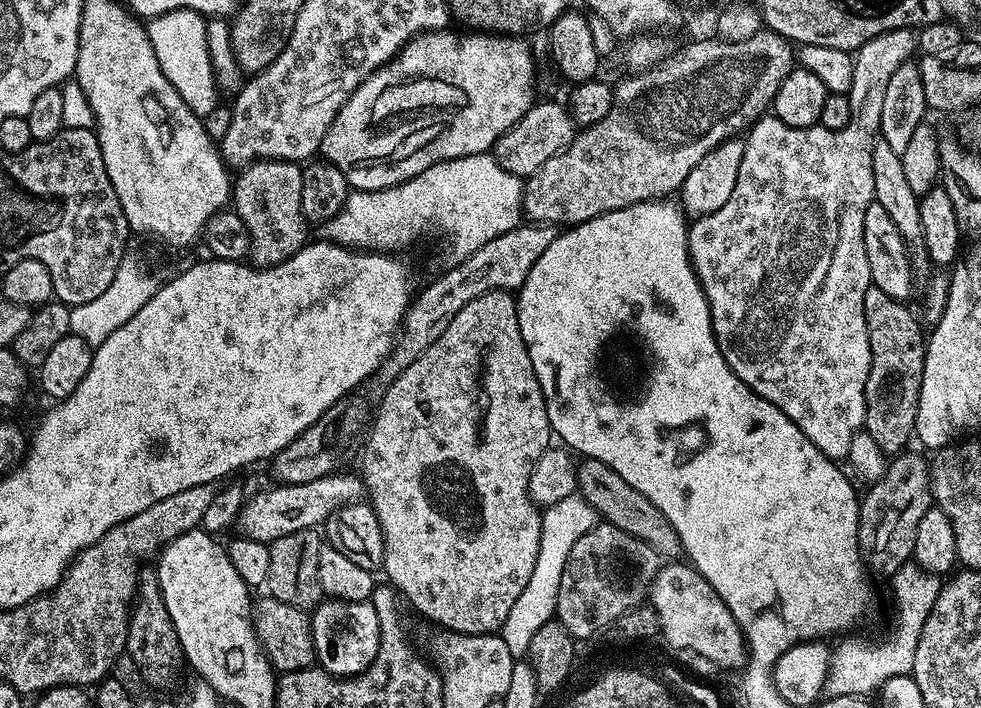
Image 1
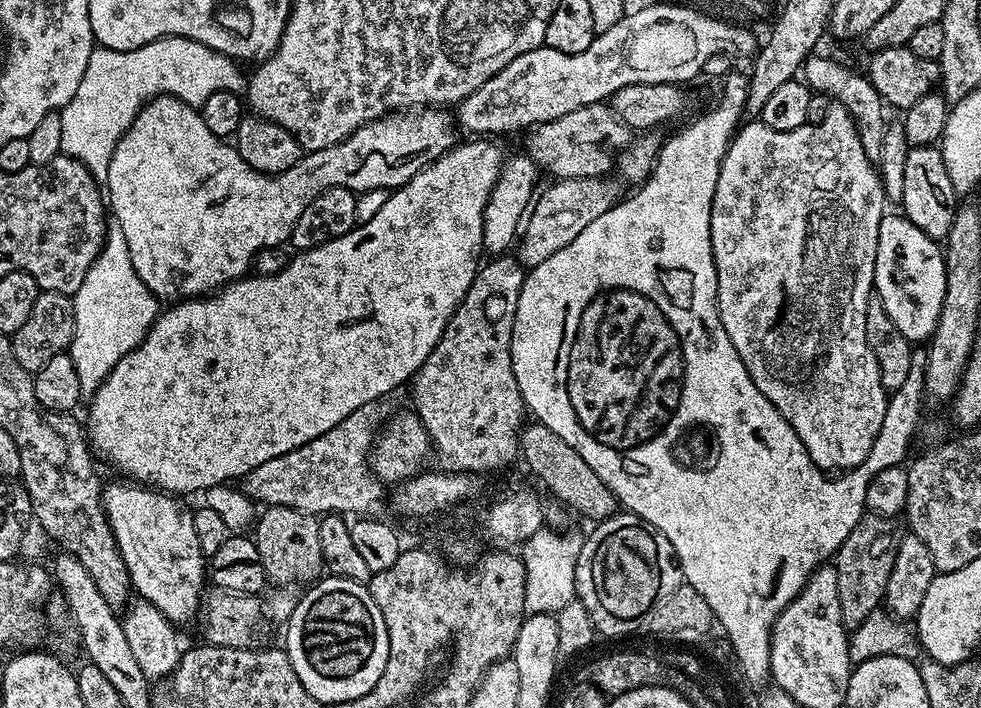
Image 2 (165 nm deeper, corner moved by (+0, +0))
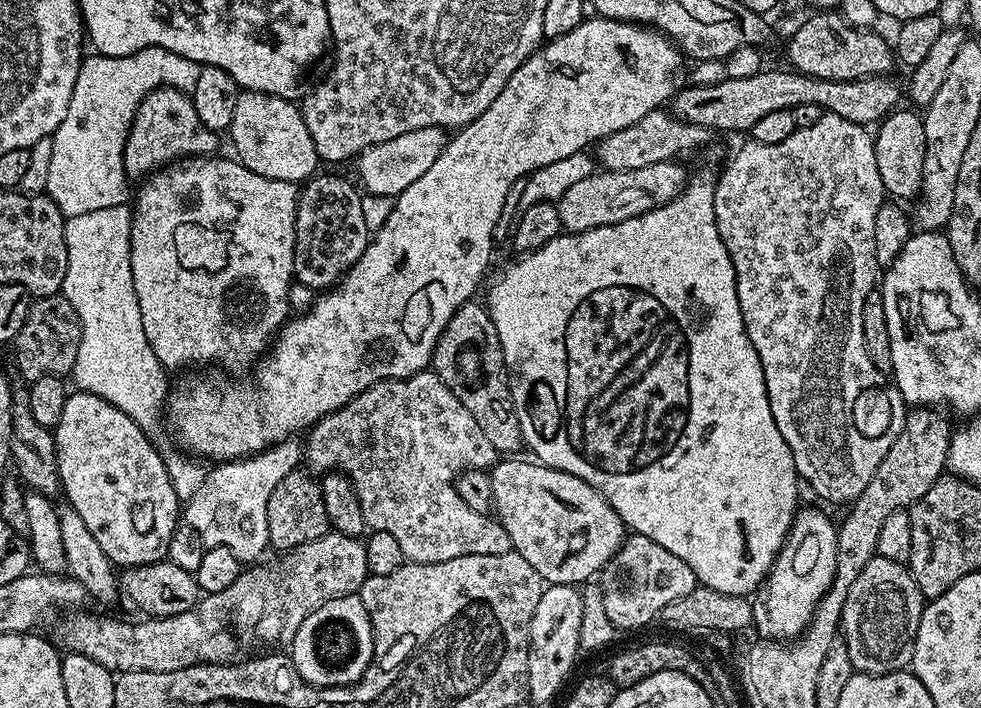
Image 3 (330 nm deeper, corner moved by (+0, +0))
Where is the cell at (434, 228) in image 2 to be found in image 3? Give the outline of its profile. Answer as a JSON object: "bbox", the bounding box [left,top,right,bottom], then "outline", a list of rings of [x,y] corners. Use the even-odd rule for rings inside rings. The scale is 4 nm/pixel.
{"bbox":[166,18,682,462],"outline":[[[585,18],[580,25],[570,34],[562,34],[557,40],[549,40],[543,46],[536,49],[518,70],[506,82],[506,86],[490,102],[490,106],[478,118],[474,118],[469,124],[464,125],[449,139],[448,144],[434,158],[434,166],[418,178],[418,182],[410,182],[406,190],[402,190],[395,197],[390,218],[382,224],[379,230],[369,239],[362,258],[352,267],[347,276],[339,284],[327,289],[323,294],[315,297],[315,303],[307,312],[293,315],[280,329],[274,347],[259,361],[260,384],[224,384],[221,388],[215,388],[208,380],[200,380],[197,384],[180,384],[171,389],[166,401],[166,424],[172,427],[171,435],[175,443],[185,453],[193,457],[205,456],[211,462],[227,462],[230,460],[242,460],[246,456],[257,456],[267,448],[273,448],[283,440],[295,437],[299,428],[311,429],[313,424],[318,423],[324,416],[336,412],[342,406],[346,406],[358,394],[362,394],[370,386],[374,386],[383,380],[404,380],[407,376],[413,376],[415,372],[425,371],[431,365],[432,351],[450,318],[460,307],[469,303],[492,260],[492,246],[495,241],[495,228],[498,226],[500,215],[503,212],[507,195],[511,192],[511,184],[516,179],[527,178],[537,172],[542,166],[550,166],[550,162],[558,162],[562,158],[570,158],[570,154],[578,154],[585,151],[589,146],[604,140],[610,134],[618,134],[618,130],[626,130],[626,126],[634,126],[638,118],[646,118],[646,114],[663,109],[671,101],[678,91],[676,79],[680,76],[680,60],[682,53],[671,40],[662,32],[647,26],[631,23],[627,20],[606,20],[603,18]]]}

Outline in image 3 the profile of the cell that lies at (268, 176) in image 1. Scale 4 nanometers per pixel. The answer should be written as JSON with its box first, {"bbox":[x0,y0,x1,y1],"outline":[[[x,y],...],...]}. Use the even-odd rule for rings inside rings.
{"bbox":[230,91,321,178],"outline":[[[241,91],[238,102],[234,105],[234,122],[230,135],[232,144],[236,147],[235,159],[244,167],[254,170],[254,174],[273,178],[308,178],[317,171],[316,164],[321,163],[314,138],[310,138],[310,130],[306,130],[306,122],[299,107],[293,101],[274,94]]]}

